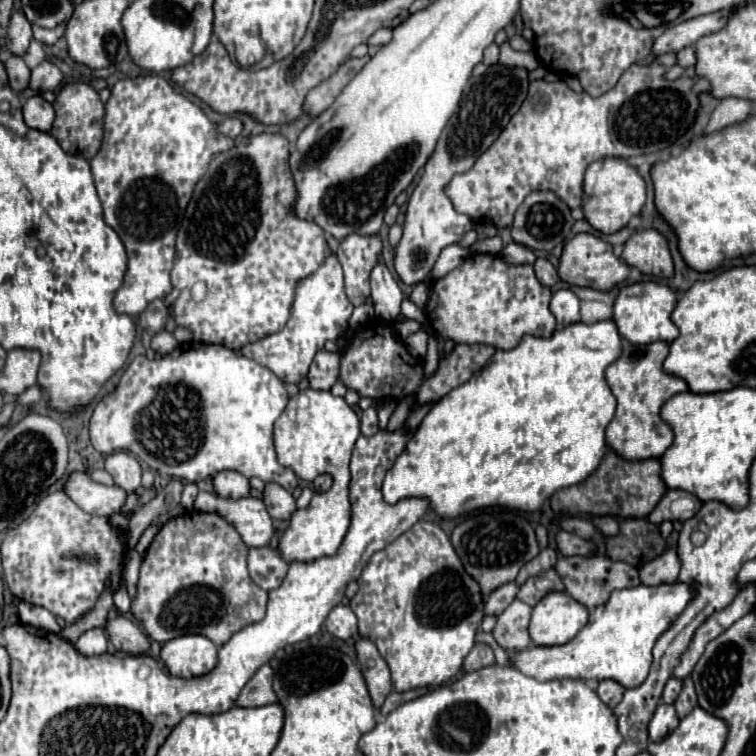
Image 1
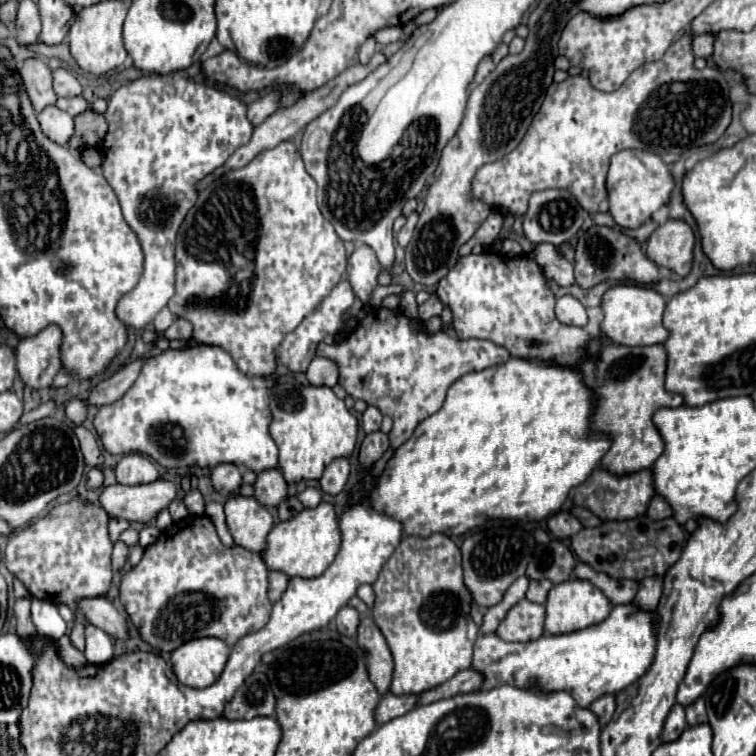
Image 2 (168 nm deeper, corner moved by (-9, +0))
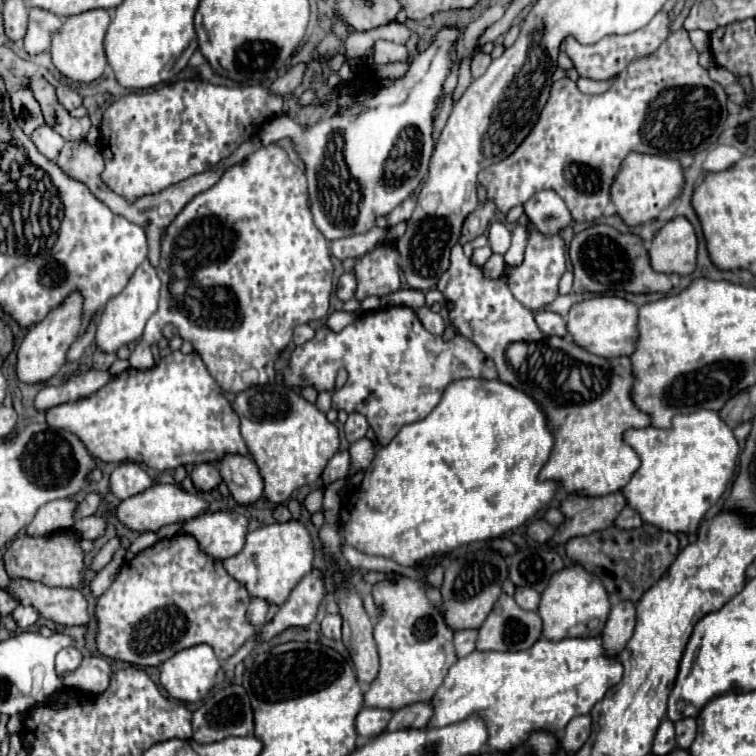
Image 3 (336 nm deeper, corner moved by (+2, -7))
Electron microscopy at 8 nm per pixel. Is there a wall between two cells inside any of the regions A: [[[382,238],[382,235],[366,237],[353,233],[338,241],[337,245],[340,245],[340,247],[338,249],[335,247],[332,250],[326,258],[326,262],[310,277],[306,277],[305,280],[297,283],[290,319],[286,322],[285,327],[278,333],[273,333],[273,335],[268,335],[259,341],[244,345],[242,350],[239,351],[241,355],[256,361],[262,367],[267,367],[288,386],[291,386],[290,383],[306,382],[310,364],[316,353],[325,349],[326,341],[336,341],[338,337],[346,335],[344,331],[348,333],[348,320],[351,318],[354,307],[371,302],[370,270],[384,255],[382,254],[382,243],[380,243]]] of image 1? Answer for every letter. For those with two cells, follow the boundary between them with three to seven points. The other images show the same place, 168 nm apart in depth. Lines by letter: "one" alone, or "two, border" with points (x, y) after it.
A: two, border (334, 250), (335, 257), (342, 270), (344, 292), (353, 307)

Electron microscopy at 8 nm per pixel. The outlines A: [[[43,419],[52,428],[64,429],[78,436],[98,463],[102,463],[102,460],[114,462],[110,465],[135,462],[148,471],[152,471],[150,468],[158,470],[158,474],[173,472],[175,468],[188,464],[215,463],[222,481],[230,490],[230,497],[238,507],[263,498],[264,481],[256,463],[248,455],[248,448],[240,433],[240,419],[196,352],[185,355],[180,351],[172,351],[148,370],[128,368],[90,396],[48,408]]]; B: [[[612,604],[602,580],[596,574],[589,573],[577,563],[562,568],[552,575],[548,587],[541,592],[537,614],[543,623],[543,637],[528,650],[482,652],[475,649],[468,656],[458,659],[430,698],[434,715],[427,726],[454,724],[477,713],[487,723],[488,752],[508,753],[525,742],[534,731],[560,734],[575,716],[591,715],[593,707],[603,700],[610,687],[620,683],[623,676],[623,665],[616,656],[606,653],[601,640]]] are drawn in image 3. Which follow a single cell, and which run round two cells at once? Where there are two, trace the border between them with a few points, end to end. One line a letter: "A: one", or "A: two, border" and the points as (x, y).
A: two, border (247, 455), (227, 452), (216, 464)
B: two, border (600, 636), (587, 638), (565, 637), (555, 641), (545, 636), (543, 637)

